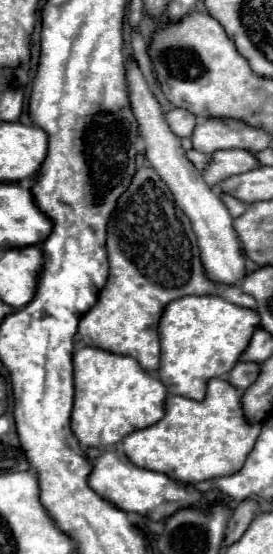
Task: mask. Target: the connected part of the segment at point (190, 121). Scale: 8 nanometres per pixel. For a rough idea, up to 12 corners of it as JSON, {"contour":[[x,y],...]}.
{"contour":[[174,108],[166,114],[170,130],[178,138],[190,138],[196,116]]}

